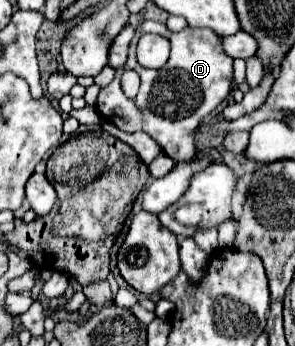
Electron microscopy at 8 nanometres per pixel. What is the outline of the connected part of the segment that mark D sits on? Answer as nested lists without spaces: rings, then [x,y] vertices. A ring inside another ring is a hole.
[[[143,20],[137,26],[135,38],[131,40],[125,70],[135,70],[141,76],[139,94],[135,98],[127,98],[123,94],[119,84],[123,68],[119,68],[113,82],[99,92],[95,104],[97,112],[123,132],[147,132],[175,162],[195,158],[195,130],[199,128],[203,118],[209,116],[231,92],[233,58],[223,54],[221,38],[211,28],[187,28],[181,32],[171,32],[165,24],[159,24],[155,20]],[[147,32],[157,32],[171,42],[171,56],[167,64],[159,70],[139,66],[135,58],[137,40]]]

